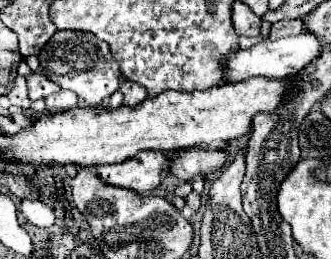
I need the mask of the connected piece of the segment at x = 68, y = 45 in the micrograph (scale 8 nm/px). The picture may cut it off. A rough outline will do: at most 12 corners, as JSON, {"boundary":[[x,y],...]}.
{"boundary":[[56,31],[42,75],[88,107],[118,89],[118,61],[92,33]]}

